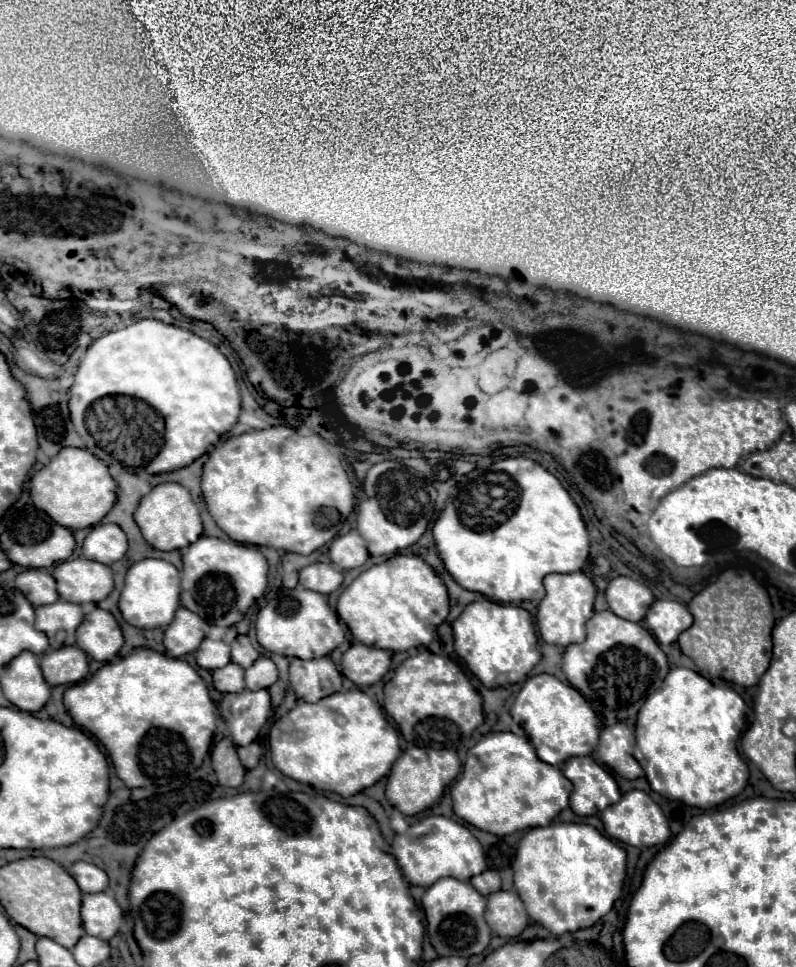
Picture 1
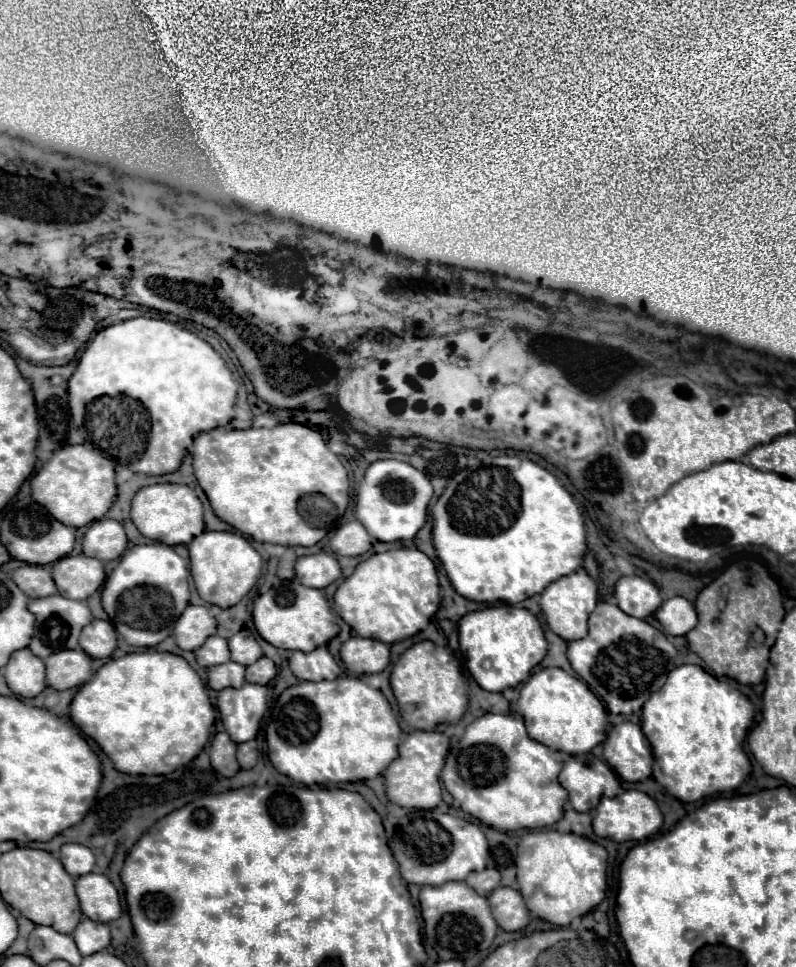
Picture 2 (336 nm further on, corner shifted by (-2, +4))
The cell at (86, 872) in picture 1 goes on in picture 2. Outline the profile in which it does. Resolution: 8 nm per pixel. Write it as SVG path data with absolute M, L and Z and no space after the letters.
M64 844L60 848L60 860L66 872L74 878L94 870L94 854L82 844Z

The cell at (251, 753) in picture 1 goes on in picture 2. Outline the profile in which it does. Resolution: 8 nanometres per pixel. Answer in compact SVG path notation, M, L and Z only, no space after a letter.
M250 740L250 742L244 742L244 744L238 744L238 762L240 762L240 768L248 770L256 764L256 758L258 758L258 750L256 750L256 742Z

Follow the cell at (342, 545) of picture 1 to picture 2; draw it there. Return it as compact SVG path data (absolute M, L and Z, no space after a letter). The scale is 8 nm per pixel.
M358 520L342 524L330 540L330 548L338 556L360 556L366 554L370 546L370 534Z

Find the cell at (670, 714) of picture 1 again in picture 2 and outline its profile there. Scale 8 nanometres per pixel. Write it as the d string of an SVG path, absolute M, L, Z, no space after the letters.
M700 666L674 668L666 684L641 709L642 732L654 750L654 780L682 802L738 788L752 770L742 746L752 718L754 706L727 680L708 674Z

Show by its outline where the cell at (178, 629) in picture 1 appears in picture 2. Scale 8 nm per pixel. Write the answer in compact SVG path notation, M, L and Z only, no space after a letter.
M190 604L174 626L174 638L182 650L196 650L212 634L216 634L216 618L204 606Z

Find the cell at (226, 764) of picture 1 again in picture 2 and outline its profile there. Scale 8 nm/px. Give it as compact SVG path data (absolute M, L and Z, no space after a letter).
M220 732L214 736L210 746L210 762L212 762L212 768L226 778L234 776L240 770L236 760L236 744L230 740L226 732Z

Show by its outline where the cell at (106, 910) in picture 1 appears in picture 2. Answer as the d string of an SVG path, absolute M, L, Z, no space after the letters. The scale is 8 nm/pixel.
M84 874L76 878L76 894L82 912L96 922L120 918L120 898L114 884L104 874Z

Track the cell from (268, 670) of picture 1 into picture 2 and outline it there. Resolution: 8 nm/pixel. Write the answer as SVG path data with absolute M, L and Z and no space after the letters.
M262 656L252 666L246 668L246 682L252 682L252 684L268 684L274 676L276 676L276 666L266 656Z

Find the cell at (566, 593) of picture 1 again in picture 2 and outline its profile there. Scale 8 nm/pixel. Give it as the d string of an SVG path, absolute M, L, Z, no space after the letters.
M578 568L574 574L554 580L550 586L546 586L540 598L540 606L542 612L546 614L550 630L560 638L564 638L566 642L580 640L588 634L588 616L592 614L596 602L598 602L598 584L588 576L584 568Z

